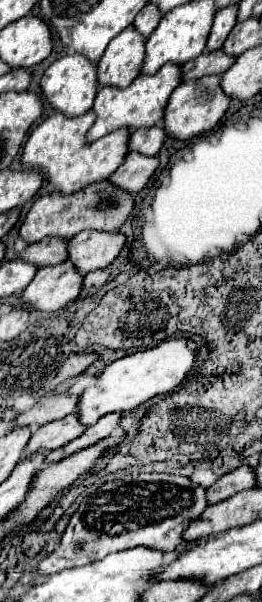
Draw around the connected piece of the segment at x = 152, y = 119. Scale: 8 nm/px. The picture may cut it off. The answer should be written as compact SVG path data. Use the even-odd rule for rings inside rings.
M164 65L158 73L150 77L136 77L126 89L100 87L94 99L94 107L92 107L92 111L96 113L96 121L86 133L86 141L92 143L122 127L134 131L134 129L146 129L146 127L158 125L162 121L162 113L168 103L168 97L178 87L178 83L180 83L180 67Z

